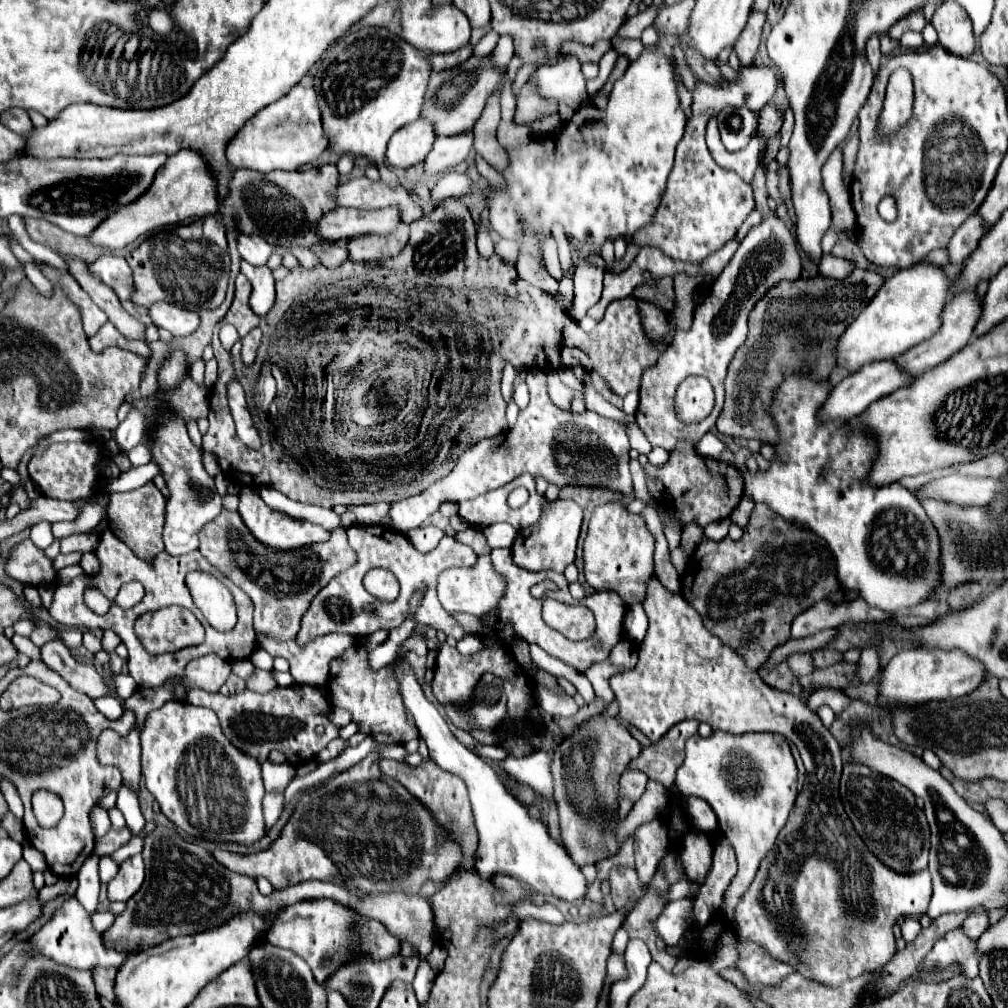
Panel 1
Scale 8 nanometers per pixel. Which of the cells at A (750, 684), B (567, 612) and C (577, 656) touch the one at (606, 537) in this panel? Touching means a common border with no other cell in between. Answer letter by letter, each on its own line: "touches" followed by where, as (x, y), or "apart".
A: touches (645, 588)
B: apart
C: touches (616, 592)

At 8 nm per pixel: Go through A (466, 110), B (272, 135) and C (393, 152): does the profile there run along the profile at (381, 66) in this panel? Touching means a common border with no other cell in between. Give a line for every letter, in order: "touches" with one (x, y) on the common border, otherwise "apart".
A: touches (424, 93)
B: touches (321, 116)
C: touches (392, 134)

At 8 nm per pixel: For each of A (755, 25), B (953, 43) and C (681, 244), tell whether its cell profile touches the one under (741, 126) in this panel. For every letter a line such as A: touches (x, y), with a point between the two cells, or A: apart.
A: apart
B: apart
C: touches (737, 107)

